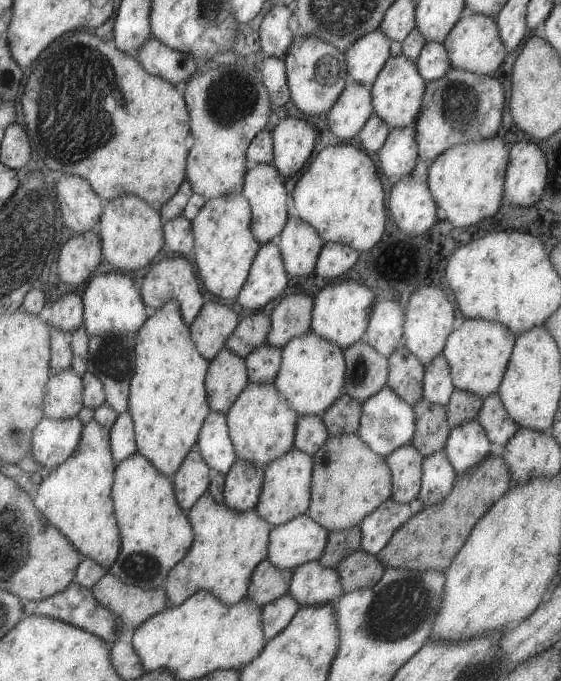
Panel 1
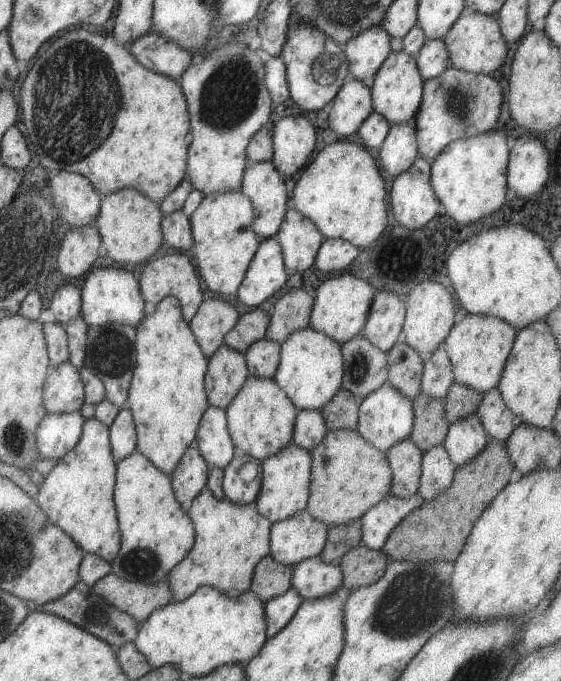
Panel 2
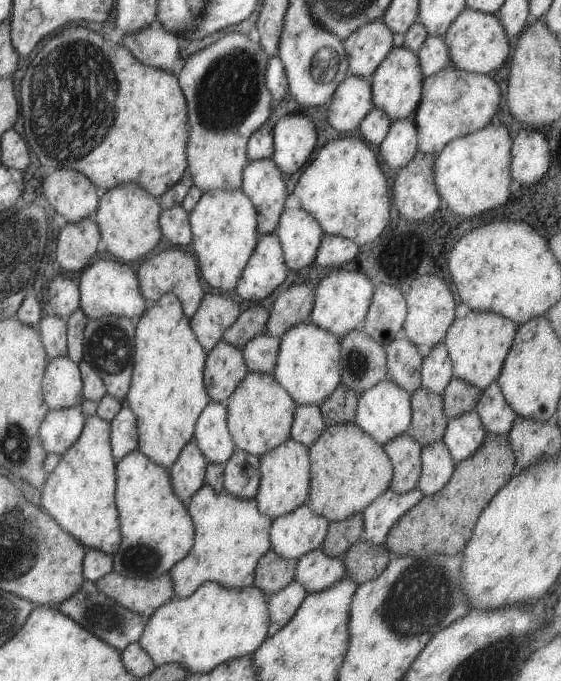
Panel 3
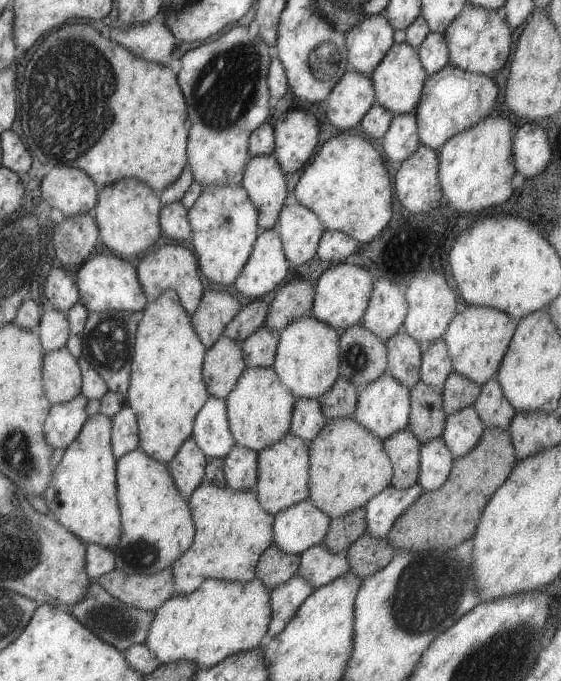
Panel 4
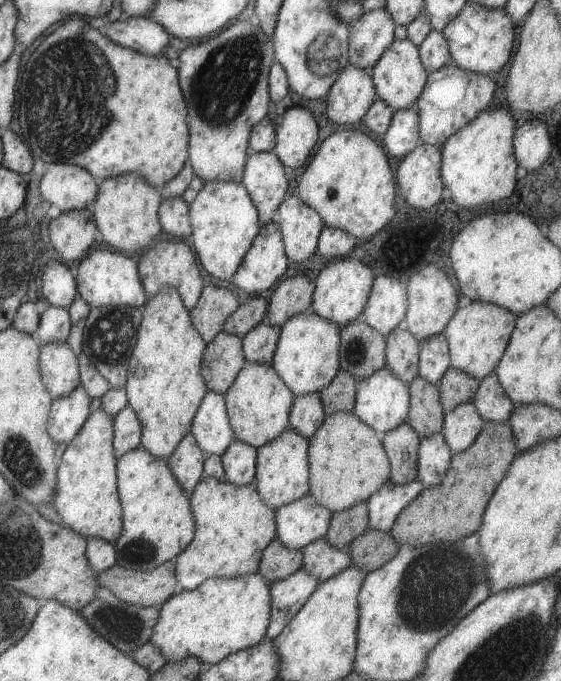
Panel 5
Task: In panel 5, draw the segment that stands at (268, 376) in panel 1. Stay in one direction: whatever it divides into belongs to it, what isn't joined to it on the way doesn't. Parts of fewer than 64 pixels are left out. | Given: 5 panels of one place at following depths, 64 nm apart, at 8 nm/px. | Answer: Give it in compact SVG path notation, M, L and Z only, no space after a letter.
M267 320L257 324L241 338L244 360L247 363L270 365L279 334L280 328L272 326Z

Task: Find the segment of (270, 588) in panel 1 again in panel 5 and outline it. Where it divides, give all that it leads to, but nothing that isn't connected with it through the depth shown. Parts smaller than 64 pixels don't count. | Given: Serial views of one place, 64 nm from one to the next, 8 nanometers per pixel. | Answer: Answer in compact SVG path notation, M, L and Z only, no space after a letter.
M275 537L262 550L258 572L271 585L302 568L302 550L285 548Z

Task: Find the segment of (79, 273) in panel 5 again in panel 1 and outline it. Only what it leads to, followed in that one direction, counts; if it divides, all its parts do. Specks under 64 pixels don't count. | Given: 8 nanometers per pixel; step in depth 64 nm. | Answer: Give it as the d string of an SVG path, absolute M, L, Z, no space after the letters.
M111 271L91 276L83 285L81 295L83 305L83 328L88 336L99 334L133 334L147 320L145 305L140 292L133 285L132 276L127 273Z

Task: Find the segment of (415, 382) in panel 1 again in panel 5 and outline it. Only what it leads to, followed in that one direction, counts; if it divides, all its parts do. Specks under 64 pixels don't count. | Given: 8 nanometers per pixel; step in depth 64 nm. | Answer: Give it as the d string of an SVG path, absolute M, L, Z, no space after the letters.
M398 328L384 342L386 368L408 386L418 376L420 343L407 330Z

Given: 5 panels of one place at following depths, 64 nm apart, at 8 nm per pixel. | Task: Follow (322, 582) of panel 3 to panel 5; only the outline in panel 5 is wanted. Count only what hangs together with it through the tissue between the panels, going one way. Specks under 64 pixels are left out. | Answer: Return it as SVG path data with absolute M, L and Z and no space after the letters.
M325 538L309 542L302 548L302 569L313 574L318 582L325 582L352 565L347 549L331 546Z

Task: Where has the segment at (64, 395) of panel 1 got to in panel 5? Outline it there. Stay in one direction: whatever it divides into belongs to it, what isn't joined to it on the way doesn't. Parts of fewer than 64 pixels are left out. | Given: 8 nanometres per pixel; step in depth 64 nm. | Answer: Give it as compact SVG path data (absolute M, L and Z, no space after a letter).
M66 342L40 344L38 368L45 391L52 400L70 394L80 384L78 358Z

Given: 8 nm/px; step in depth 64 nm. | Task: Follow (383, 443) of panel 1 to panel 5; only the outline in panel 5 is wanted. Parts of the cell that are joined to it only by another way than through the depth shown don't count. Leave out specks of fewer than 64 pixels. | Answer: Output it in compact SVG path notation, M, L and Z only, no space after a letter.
M386 367L377 370L370 378L357 381L352 414L375 432L383 434L403 425L407 421L408 409L408 386Z

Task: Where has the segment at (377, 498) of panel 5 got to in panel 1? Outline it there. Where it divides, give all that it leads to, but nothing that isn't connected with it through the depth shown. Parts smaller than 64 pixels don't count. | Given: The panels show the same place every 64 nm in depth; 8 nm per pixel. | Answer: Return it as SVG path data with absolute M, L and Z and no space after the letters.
M387 498L371 512L361 519L360 549L367 554L376 554L385 546L391 538L394 530L401 524L405 524L413 514L422 509L420 499L413 499L409 504L399 504L393 498Z

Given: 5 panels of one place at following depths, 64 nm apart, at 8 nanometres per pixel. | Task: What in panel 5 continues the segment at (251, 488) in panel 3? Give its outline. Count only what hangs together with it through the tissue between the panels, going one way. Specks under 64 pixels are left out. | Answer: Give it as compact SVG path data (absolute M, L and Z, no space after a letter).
M234 440L220 456L226 480L235 486L254 483L256 449Z

